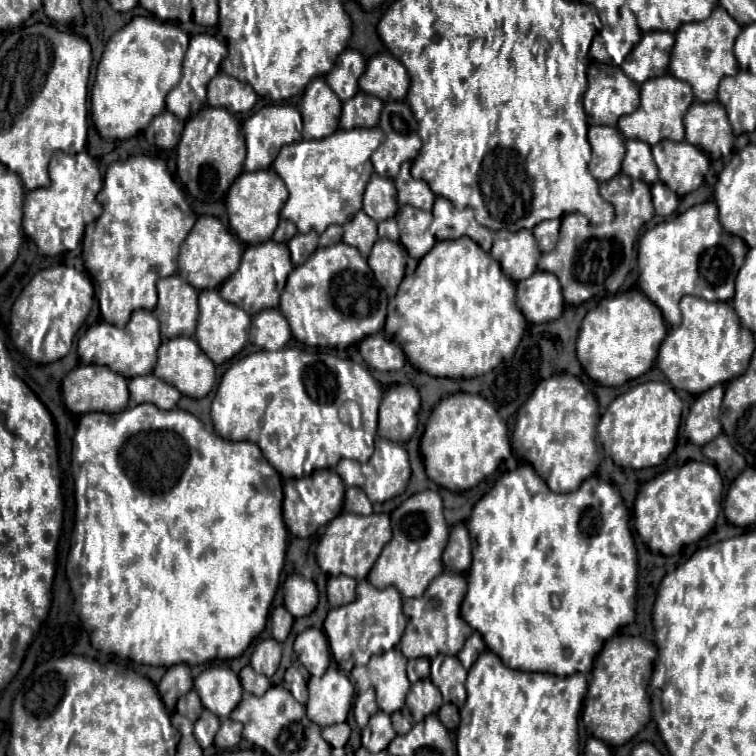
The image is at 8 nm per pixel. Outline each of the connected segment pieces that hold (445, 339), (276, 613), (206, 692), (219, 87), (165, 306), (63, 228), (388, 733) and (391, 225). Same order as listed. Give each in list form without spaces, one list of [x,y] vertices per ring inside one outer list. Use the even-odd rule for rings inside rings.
[[[463,236],[461,240],[443,240],[437,242],[431,252],[427,252],[415,272],[411,275],[406,275],[401,282],[397,291],[397,296],[389,302],[389,310],[387,310],[387,324],[385,324],[385,334],[391,336],[393,340],[397,340],[405,352],[405,356],[409,358],[409,362],[419,368],[421,372],[427,372],[431,376],[441,376],[441,378],[475,378],[481,374],[491,372],[493,368],[497,368],[503,360],[507,360],[509,356],[513,356],[513,352],[517,350],[523,334],[527,328],[527,320],[525,316],[521,316],[521,310],[515,304],[515,282],[509,280],[509,276],[505,276],[499,270],[499,264],[473,240],[469,240],[467,236]]]
[[[277,606],[271,614],[271,628],[273,628],[273,638],[277,642],[283,642],[291,630],[293,624],[293,616],[289,616],[289,612],[283,606]]]
[[[211,666],[203,670],[195,680],[195,690],[203,706],[219,718],[229,716],[243,696],[239,676],[227,666]]]
[[[219,72],[207,86],[207,102],[237,114],[249,112],[257,102],[257,94],[247,82],[239,82],[225,72]]]
[[[177,274],[157,280],[159,304],[153,310],[161,322],[163,338],[193,336],[197,324],[197,290],[191,284],[185,284]]]
[[[82,151],[75,156],[65,152],[55,152],[49,162],[51,186],[33,190],[25,198],[23,210],[23,230],[37,244],[39,252],[45,256],[57,256],[67,250],[75,250],[83,238],[89,222],[101,214],[101,206],[96,196],[103,184],[96,161]]]
[[[377,712],[362,731],[361,742],[369,752],[381,752],[395,736],[397,732],[391,726],[391,718],[385,712]]]
[[[395,218],[383,220],[383,222],[379,224],[379,238],[389,238],[389,240],[393,240],[393,242],[399,240],[399,228],[397,228]]]

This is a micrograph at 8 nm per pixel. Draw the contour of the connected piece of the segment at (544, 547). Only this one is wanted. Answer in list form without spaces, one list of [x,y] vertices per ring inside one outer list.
[[[523,464],[517,470],[503,474],[503,478],[497,482],[493,492],[475,504],[473,514],[467,522],[467,528],[469,528],[471,542],[473,542],[473,564],[467,572],[469,588],[467,588],[463,606],[461,606],[461,614],[467,620],[467,624],[483,636],[487,648],[497,652],[497,656],[501,656],[501,660],[505,660],[505,666],[523,670],[523,672],[553,672],[555,676],[571,676],[575,672],[589,674],[593,670],[593,660],[599,654],[599,650],[603,648],[603,644],[618,633],[623,626],[627,626],[635,620],[637,552],[631,530],[629,530],[629,512],[623,504],[619,490],[613,484],[603,482],[597,476],[591,476],[581,484],[579,490],[569,492],[569,494],[557,494],[557,492],[549,490],[545,480],[541,480],[541,476],[537,476],[537,472],[533,470],[531,464]]]

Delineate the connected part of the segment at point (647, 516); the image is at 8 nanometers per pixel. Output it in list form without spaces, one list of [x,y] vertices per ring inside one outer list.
[[[687,462],[681,467],[674,467],[645,482],[634,504],[634,523],[641,540],[655,552],[671,556],[682,551],[689,544],[699,542],[715,527],[717,516],[721,512],[723,482],[717,468],[711,462]]]

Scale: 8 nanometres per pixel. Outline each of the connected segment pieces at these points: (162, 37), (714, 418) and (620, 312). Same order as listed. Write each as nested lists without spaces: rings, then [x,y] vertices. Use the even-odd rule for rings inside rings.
[[[152,16],[133,18],[109,38],[91,88],[91,118],[103,140],[133,138],[165,110],[165,96],[181,80],[187,44],[189,36],[179,26]]]
[[[717,384],[709,392],[703,392],[691,406],[687,422],[685,422],[685,436],[695,446],[705,446],[722,432],[721,414],[724,388]]]
[[[627,290],[611,298],[603,298],[581,324],[577,338],[577,358],[589,378],[603,386],[621,386],[643,376],[657,358],[657,348],[667,334],[661,310],[641,292]]]

